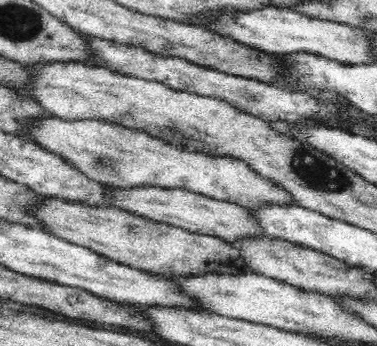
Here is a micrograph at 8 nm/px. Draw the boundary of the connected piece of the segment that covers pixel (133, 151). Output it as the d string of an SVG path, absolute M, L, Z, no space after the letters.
M26 116L17 121L17 135L75 167L88 179L106 186L152 186L184 189L212 199L251 208L262 202L296 204L281 187L256 175L244 162L212 158L204 154L174 150L141 131L97 119L68 121L50 116Z

